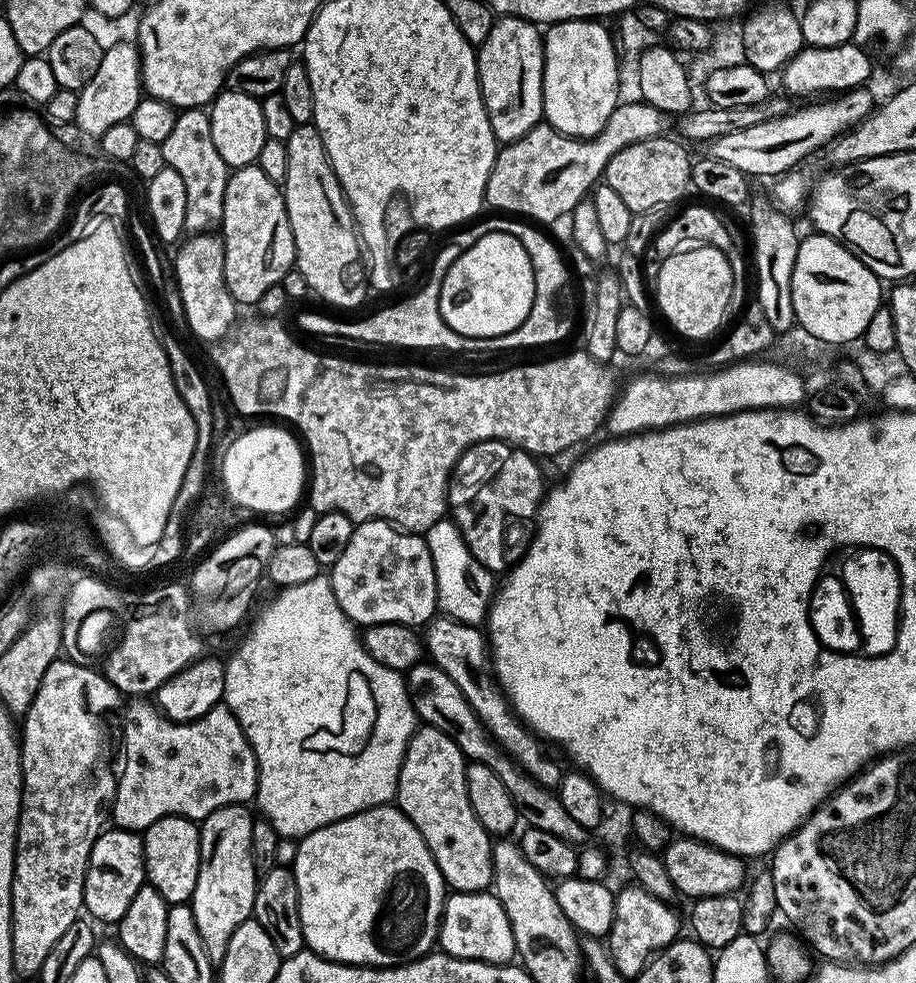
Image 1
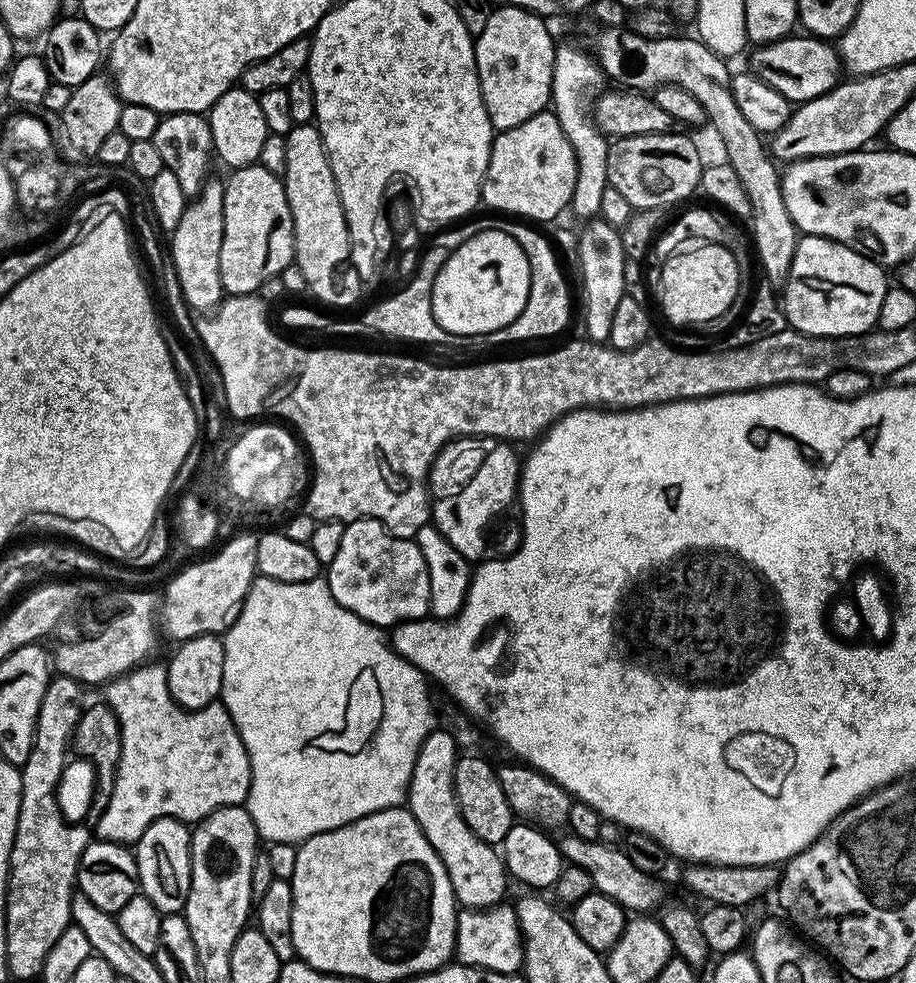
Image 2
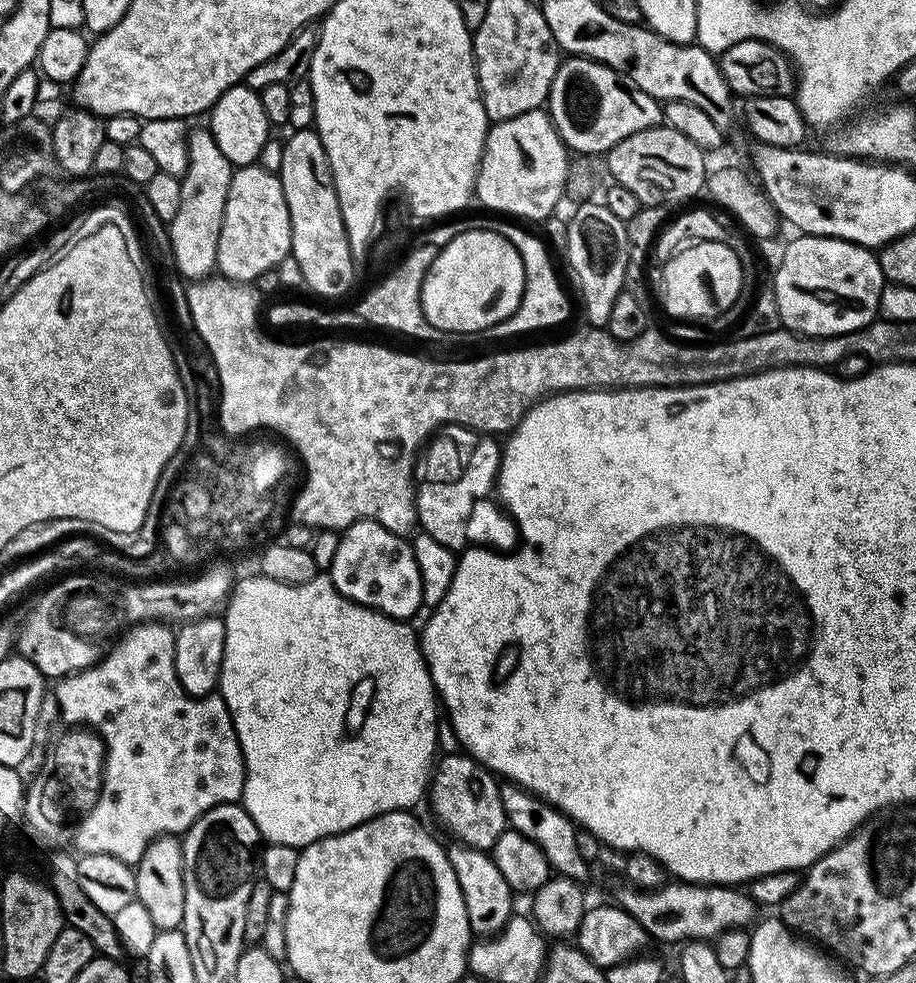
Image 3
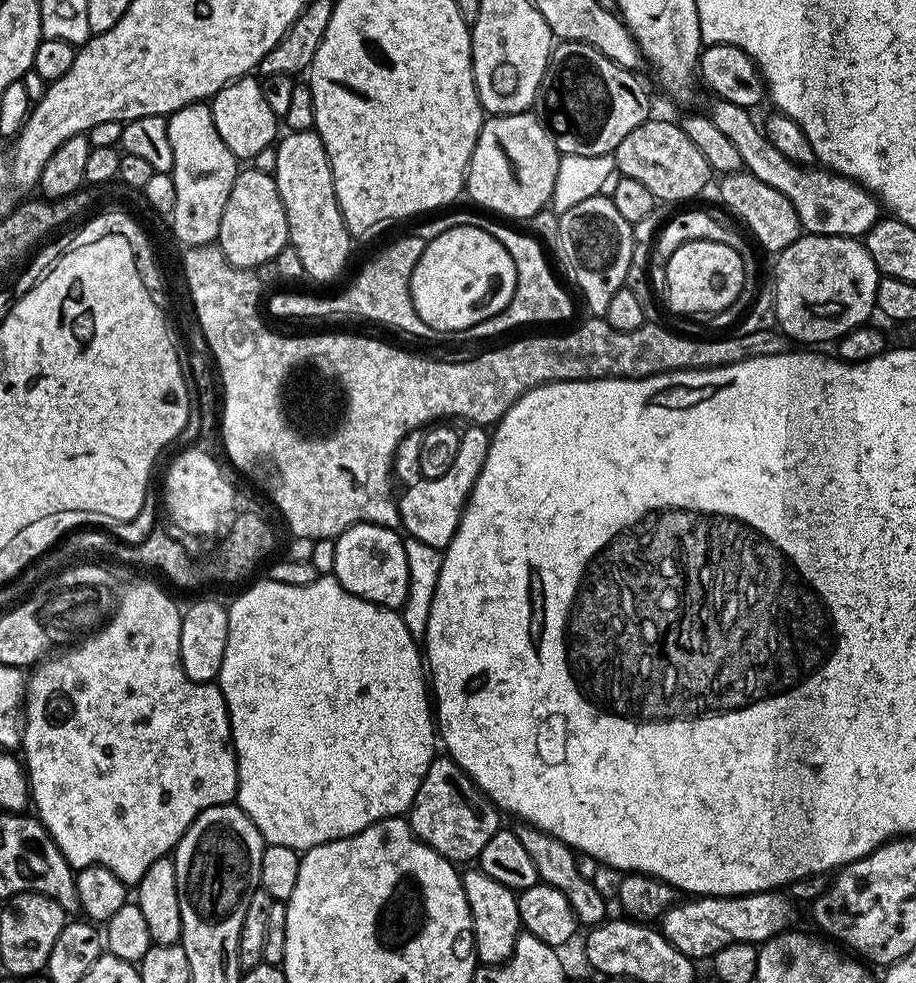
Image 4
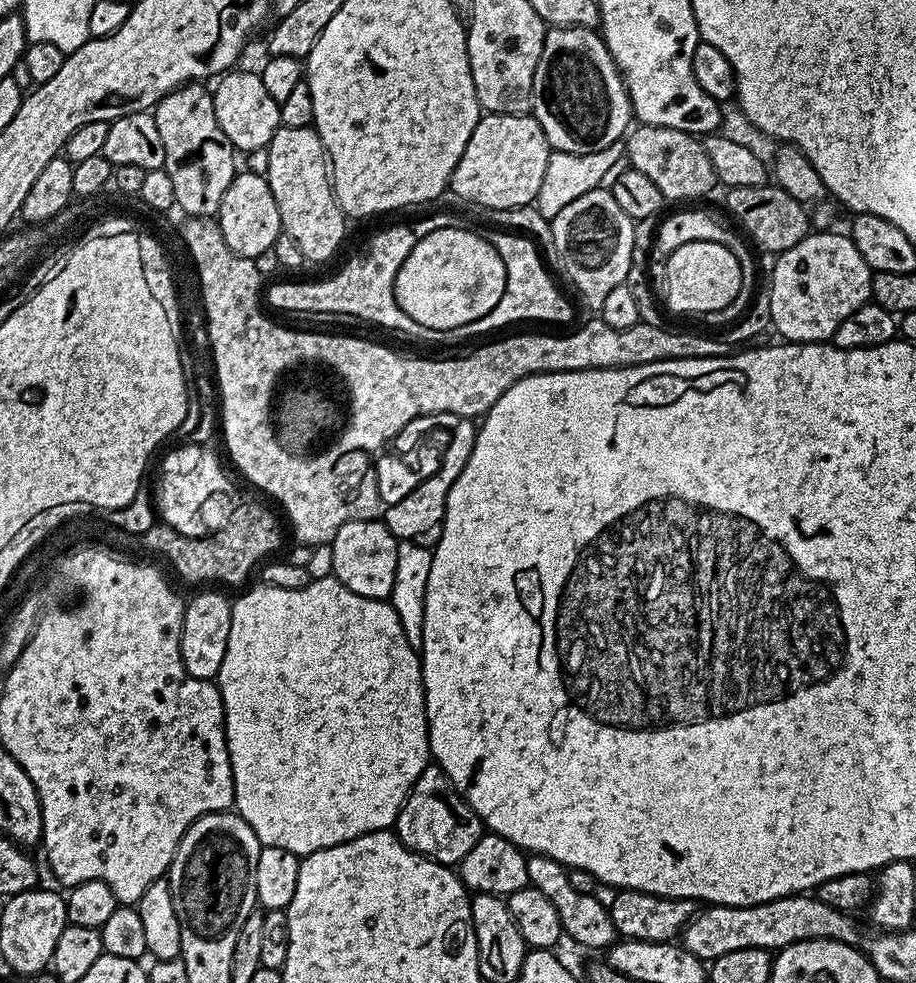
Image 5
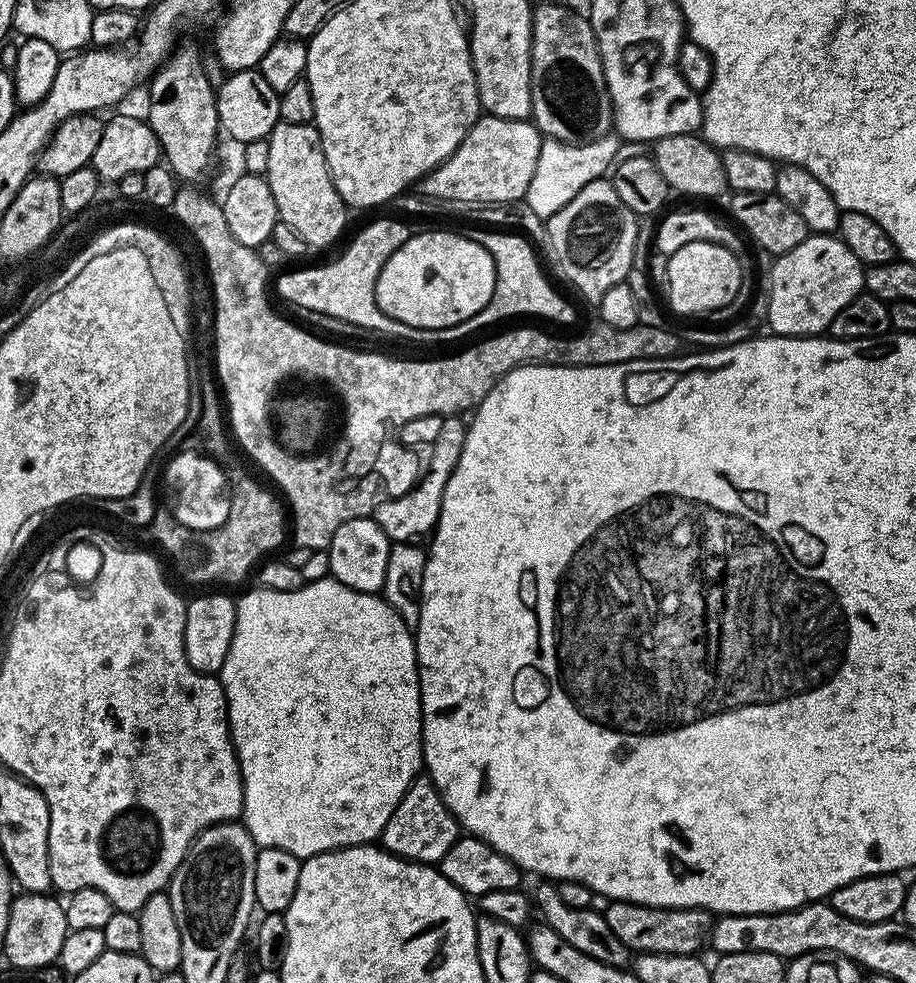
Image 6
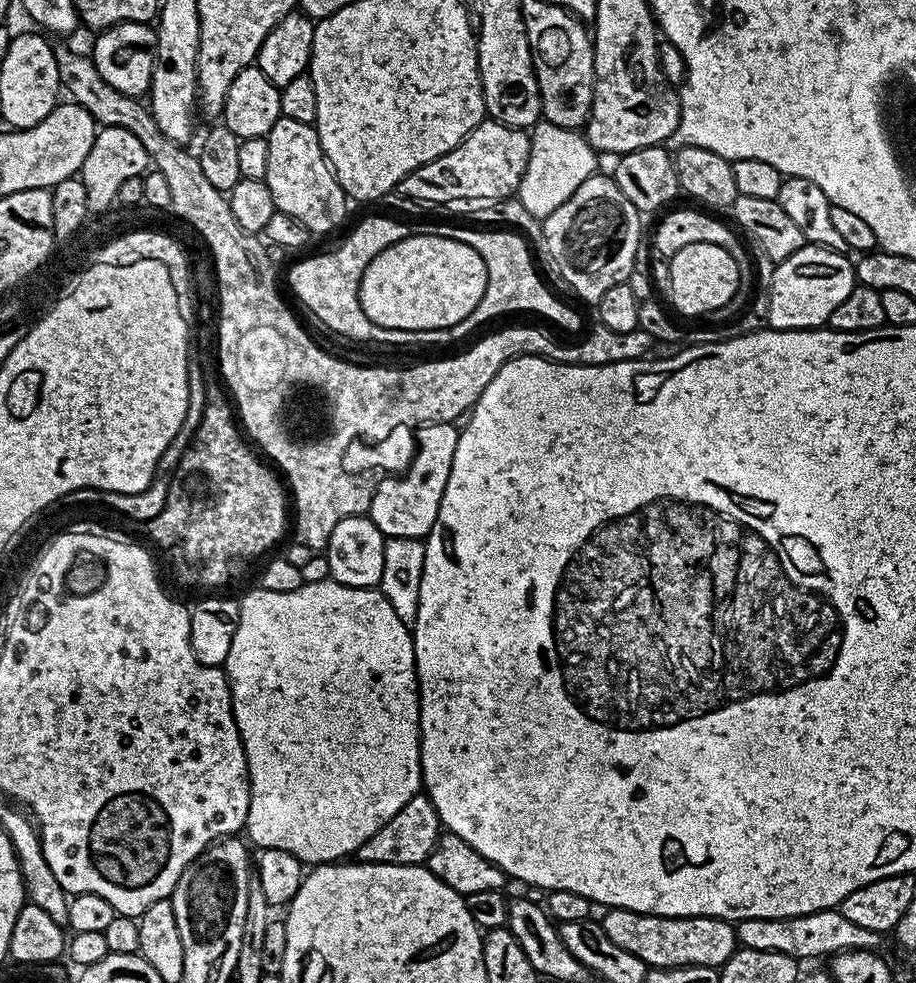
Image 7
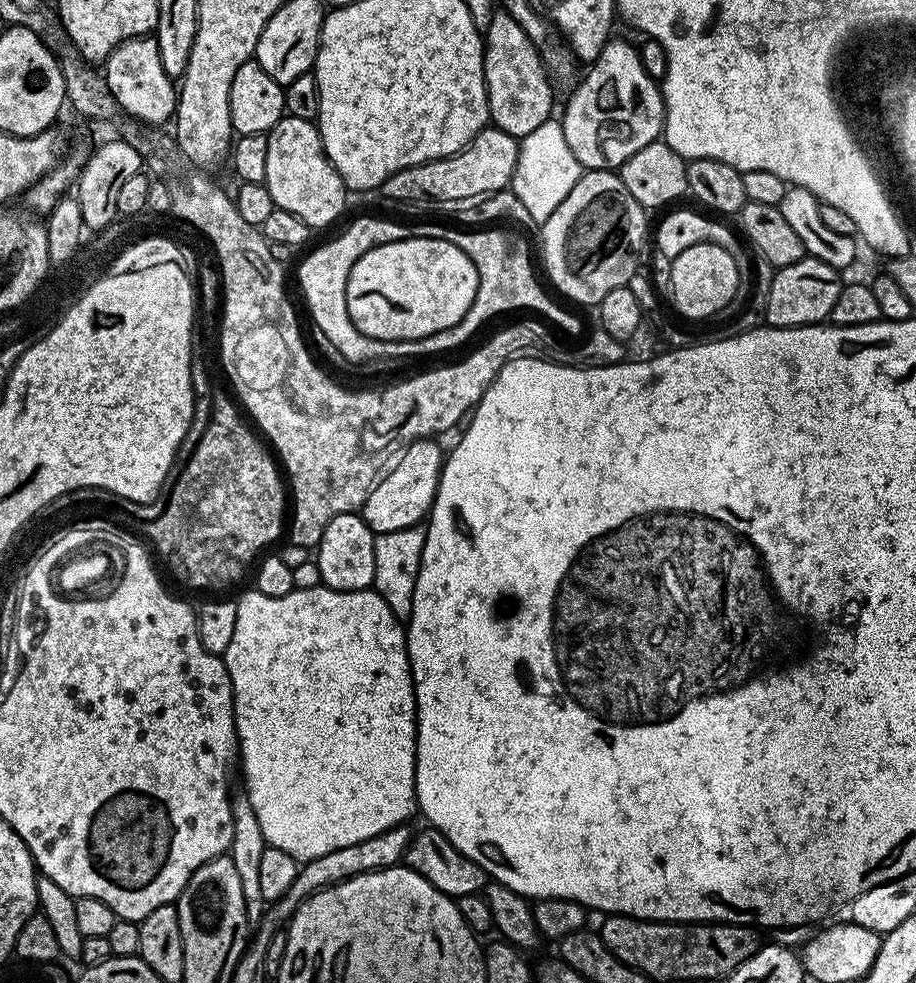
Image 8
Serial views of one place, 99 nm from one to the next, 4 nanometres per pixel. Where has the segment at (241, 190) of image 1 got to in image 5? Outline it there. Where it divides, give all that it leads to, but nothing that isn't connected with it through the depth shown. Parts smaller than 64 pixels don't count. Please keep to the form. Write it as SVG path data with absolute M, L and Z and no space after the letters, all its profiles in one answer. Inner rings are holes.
M247 170L237 171L230 186L226 186L226 194L222 194L218 223L226 246L230 246L234 254L254 257L261 254L262 250L276 247L276 240L281 236L282 229L278 202L274 202L267 176L259 176Z

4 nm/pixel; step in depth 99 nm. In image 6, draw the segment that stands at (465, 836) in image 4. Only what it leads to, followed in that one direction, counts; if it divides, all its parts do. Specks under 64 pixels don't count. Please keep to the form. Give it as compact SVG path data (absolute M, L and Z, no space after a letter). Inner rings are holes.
M420 778L408 787L408 792L402 802L398 802L394 814L390 814L390 822L386 822L378 840L384 851L391 852L393 856L400 856L403 860L417 864L436 866L461 835L460 823L440 797L440 792L427 779Z

